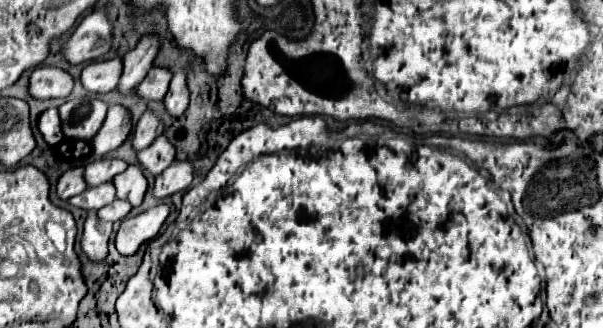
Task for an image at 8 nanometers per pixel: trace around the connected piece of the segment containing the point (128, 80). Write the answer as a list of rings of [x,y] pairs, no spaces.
[[[145,36],[137,44],[135,50],[131,50],[123,56],[123,74],[117,84],[119,94],[127,96],[127,94],[135,92],[135,88],[141,84],[141,80],[151,70],[157,50],[159,50],[159,42],[153,36]]]

